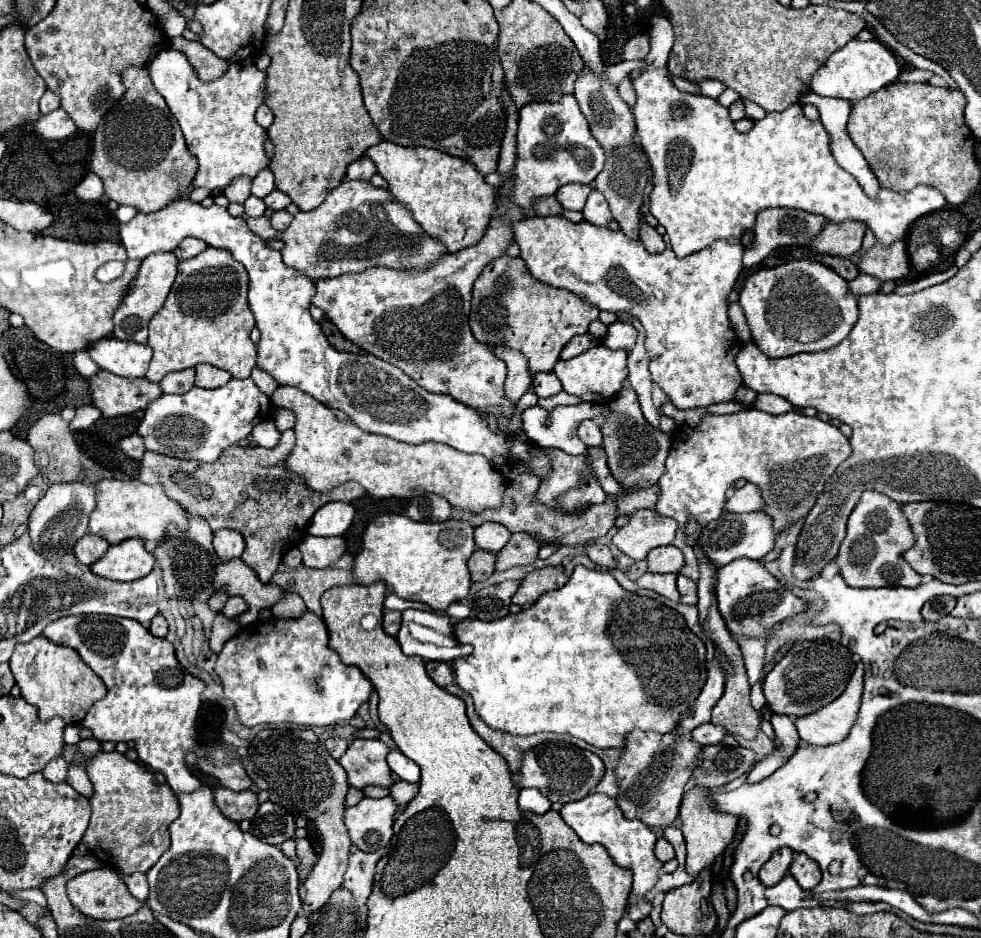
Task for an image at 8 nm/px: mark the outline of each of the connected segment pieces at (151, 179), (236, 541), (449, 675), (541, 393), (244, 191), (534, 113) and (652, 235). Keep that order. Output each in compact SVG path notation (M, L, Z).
M128 67L122 77L126 85L126 95L104 115L98 129L94 131L94 153L92 153L92 171L104 181L104 193L118 205L136 207L142 213L154 213L170 205L172 199L180 199L180 189L196 177L196 157L188 153L184 137L176 119L172 117L166 101L154 89L146 67Z
M220 529L214 533L214 541L212 541L216 555L222 561L232 561L242 557L244 551L244 539L240 533L232 533L230 529Z
M426 661L426 671L430 675L430 679L438 685L438 687L448 687L454 683L454 673L450 663L442 663L442 661Z
M552 371L550 373L536 373L532 377L532 391L538 397L550 397L550 395L562 391L562 385L560 385L558 377Z
M236 177L236 181L224 189L224 197L230 203L244 203L250 197L250 183L252 181L248 181L248 177Z
M564 95L558 103L528 103L528 105L520 107L518 115L520 115L518 161L514 167L514 191L512 191L512 195L514 195L514 201L522 209L526 209L526 215L532 215L532 211L528 211L528 209L536 197L554 195L556 189L564 183L592 183L596 179L596 175L602 171L606 155L604 155L600 143L592 137L590 127L586 123L584 115L580 113L574 95Z
M642 223L642 227L640 227L640 241L644 243L644 247L646 247L646 251L648 253L662 253L664 249L666 249L666 245L664 245L664 241L662 241L662 235L658 235L650 225L646 225L646 223Z

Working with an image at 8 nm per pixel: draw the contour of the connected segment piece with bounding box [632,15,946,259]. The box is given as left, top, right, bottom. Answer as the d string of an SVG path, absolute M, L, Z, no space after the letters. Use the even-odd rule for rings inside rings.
M656 15L654 21L656 23L653 25L652 18L649 30L650 51L646 56L648 67L634 79L638 101L632 107L632 113L636 119L642 151L648 155L648 161L652 167L654 189L650 193L650 213L666 229L676 257L680 259L688 257L690 253L696 253L720 239L740 241L744 231L754 227L756 215L768 207L794 207L800 211L824 215L828 221L836 221L836 223L844 219L864 221L870 227L870 231L876 235L880 245L892 245L906 237L908 227L918 217L938 211L946 205L946 199L940 191L924 185L908 193L894 193L890 189L880 189L878 199L866 197L858 181L834 161L828 147L828 133L824 131L822 123L808 121L800 105L792 105L780 113L776 111L766 113L764 119L754 123L752 131L738 133L734 129L732 119L728 117L728 109L718 105L716 99L682 93L672 85L666 71L668 53L674 41L672 25L662 15Z

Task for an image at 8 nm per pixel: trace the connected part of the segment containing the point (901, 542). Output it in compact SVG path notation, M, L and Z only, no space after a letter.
M864 491L848 519L848 533L836 557L840 575L850 587L918 587L922 575L918 575L902 557L914 543L916 539L902 513L902 505L878 491Z

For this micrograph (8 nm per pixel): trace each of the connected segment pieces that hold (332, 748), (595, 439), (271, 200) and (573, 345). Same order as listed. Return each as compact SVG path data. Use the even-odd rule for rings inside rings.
M330 737L330 739L324 741L324 745L326 745L326 749L330 751L330 755L332 755L334 759L340 759L340 757L344 755L344 751L348 749L348 739L342 739L342 737Z
M596 421L594 423L580 423L578 435L588 447L590 445L602 445L602 433L600 433L600 427Z
M274 189L270 195L264 197L264 203L266 203L266 207L270 207L272 211L276 211L276 209L286 209L292 201L290 201L282 191Z
M590 333L576 335L576 337L572 337L572 339L564 345L564 349L562 349L562 353L560 353L560 359L562 359L562 361L572 359L572 357L576 357L576 355L584 353L586 349L590 349L590 347L592 347L592 345L596 345L596 343L598 343L598 339L596 339L596 337L592 337Z

